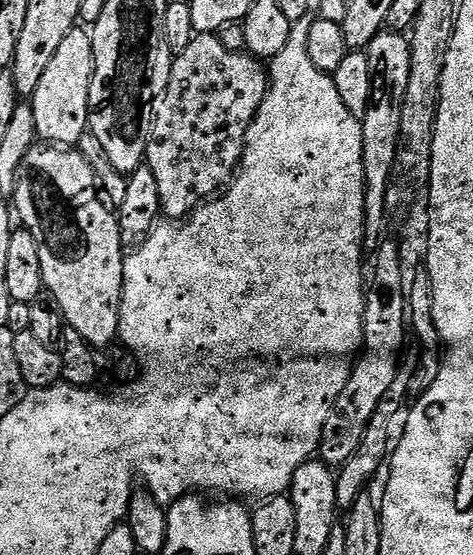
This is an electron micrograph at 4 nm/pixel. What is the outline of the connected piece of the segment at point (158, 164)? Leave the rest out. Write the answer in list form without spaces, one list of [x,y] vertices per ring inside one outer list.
[[[198,34],[195,35],[194,41],[188,46],[188,50],[177,53],[173,57],[170,66],[170,81],[166,87],[166,93],[162,95],[162,99],[156,109],[154,117],[154,136],[150,139],[150,145],[146,151],[145,167],[152,170],[152,174],[156,174],[158,182],[157,189],[160,194],[160,202],[162,203],[162,216],[169,218],[171,221],[177,222],[190,215],[194,209],[206,203],[207,200],[217,197],[229,185],[234,178],[234,173],[238,171],[238,164],[242,160],[244,154],[244,146],[246,145],[246,135],[252,126],[253,119],[256,118],[257,111],[261,108],[267,93],[270,90],[270,78],[268,68],[261,60],[251,56],[249,52],[233,52],[224,46],[224,42],[220,42],[217,34]]]

